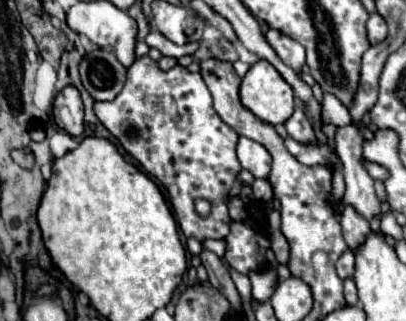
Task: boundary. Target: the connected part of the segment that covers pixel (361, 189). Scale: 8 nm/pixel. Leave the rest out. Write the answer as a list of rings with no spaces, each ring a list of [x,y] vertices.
[[[354,125],[338,127],[334,133],[334,147],[346,181],[346,193],[342,201],[352,205],[366,219],[380,215],[380,201],[374,193],[374,179],[362,165],[362,139],[358,129]]]

